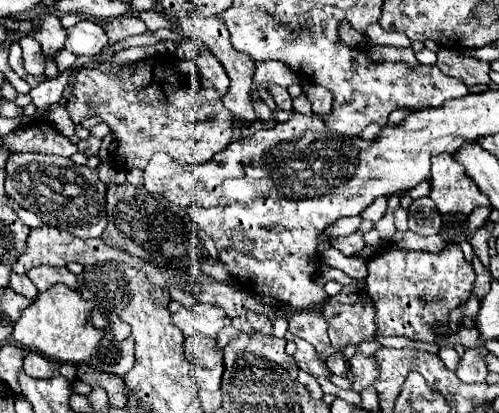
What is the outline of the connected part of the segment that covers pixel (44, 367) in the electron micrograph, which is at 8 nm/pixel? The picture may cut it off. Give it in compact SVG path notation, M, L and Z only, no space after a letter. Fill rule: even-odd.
M35 352L29 354L25 360L25 372L31 378L53 378L53 376L65 376L67 380L75 380L77 366L73 364L57 364L53 360L45 360L43 356L37 356Z

